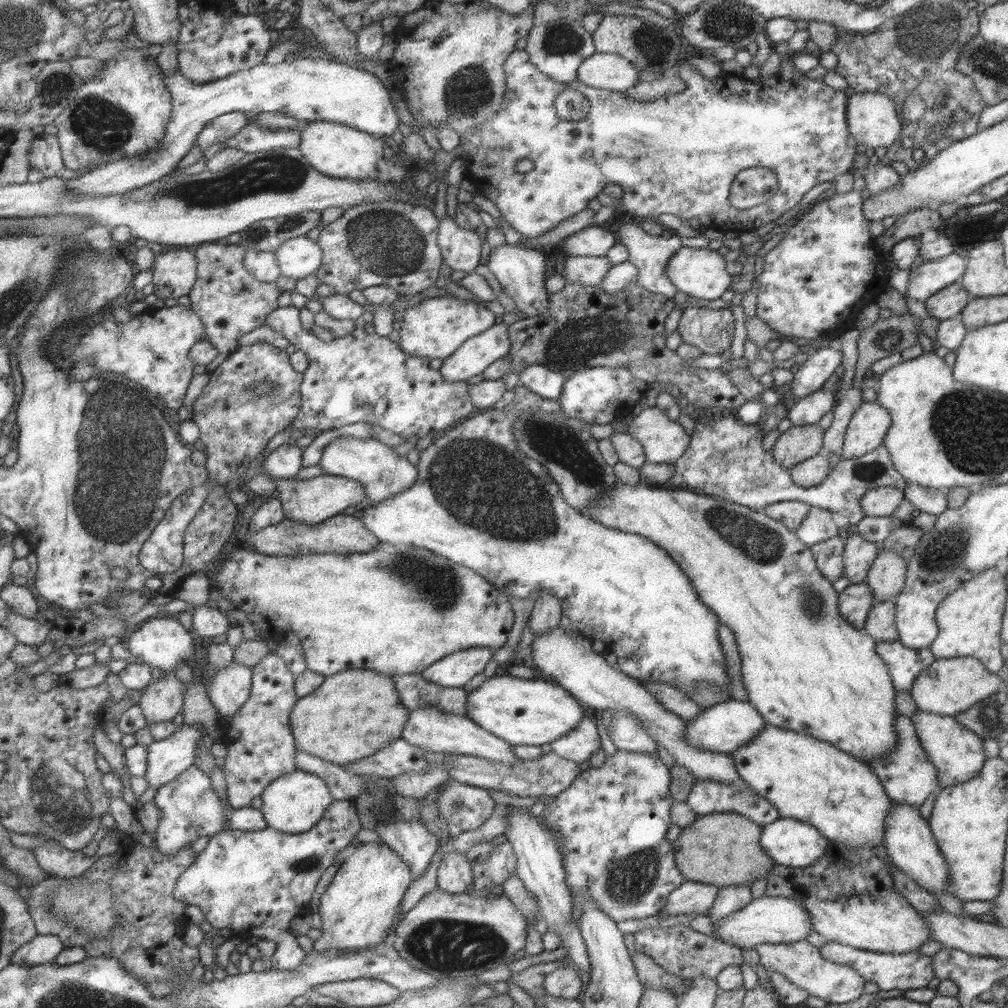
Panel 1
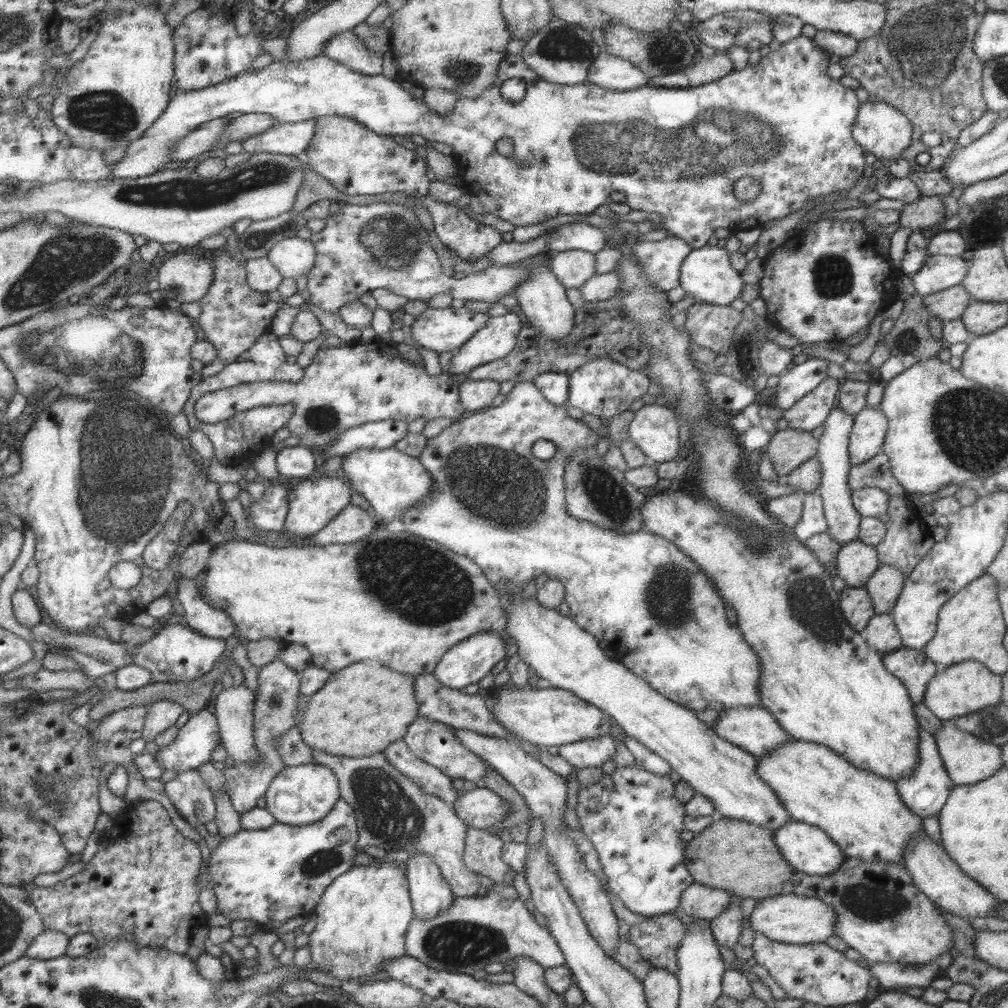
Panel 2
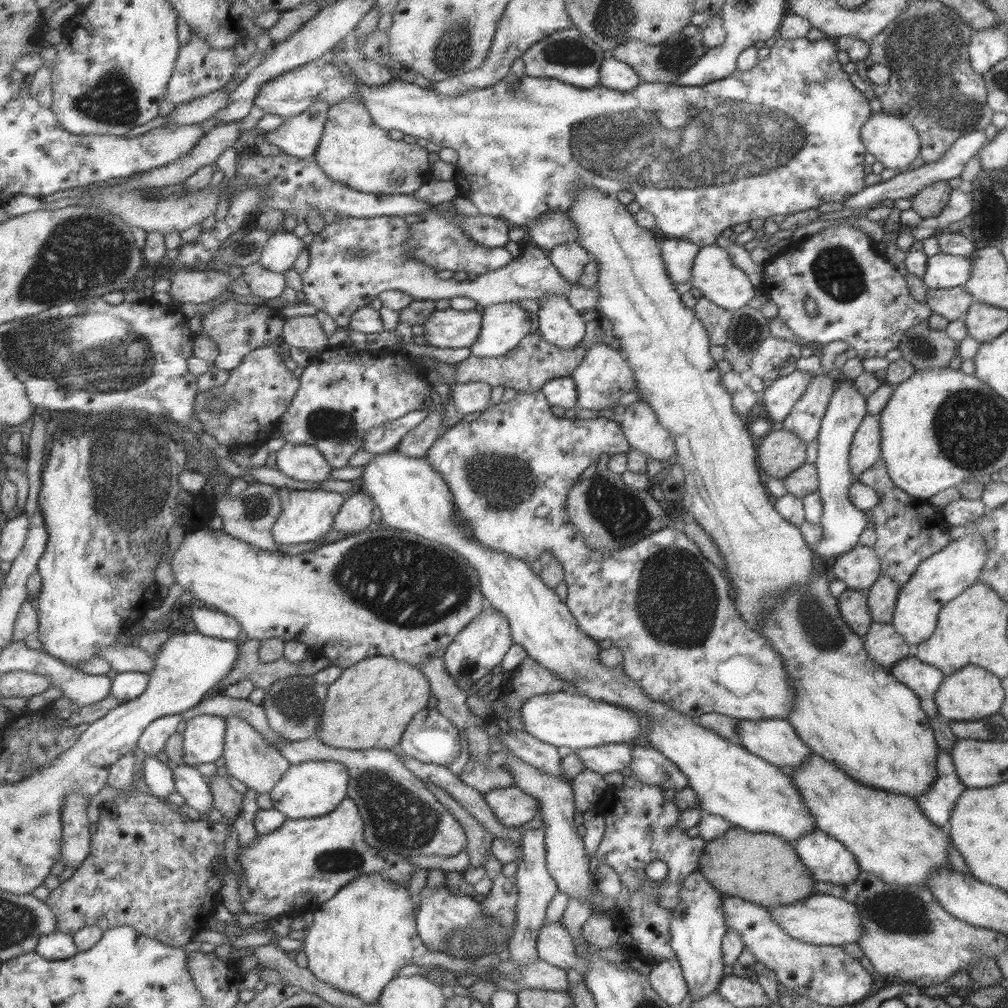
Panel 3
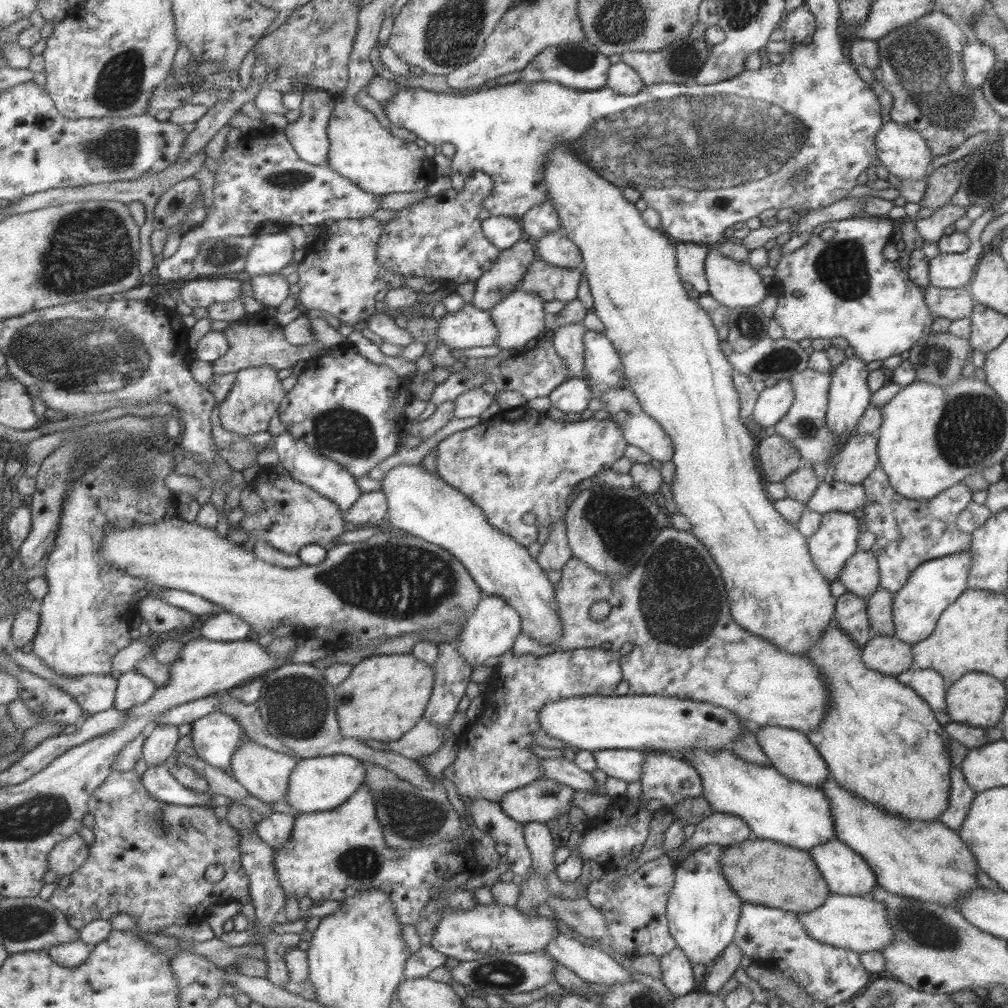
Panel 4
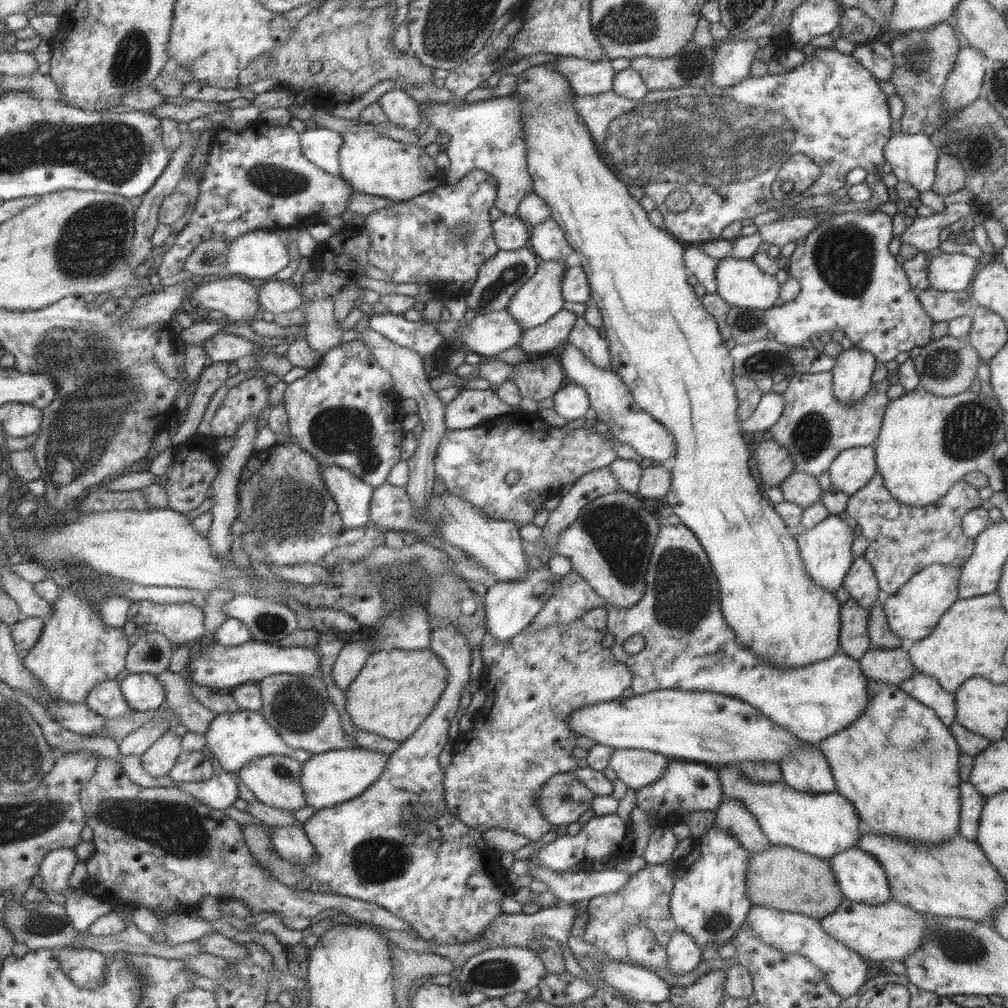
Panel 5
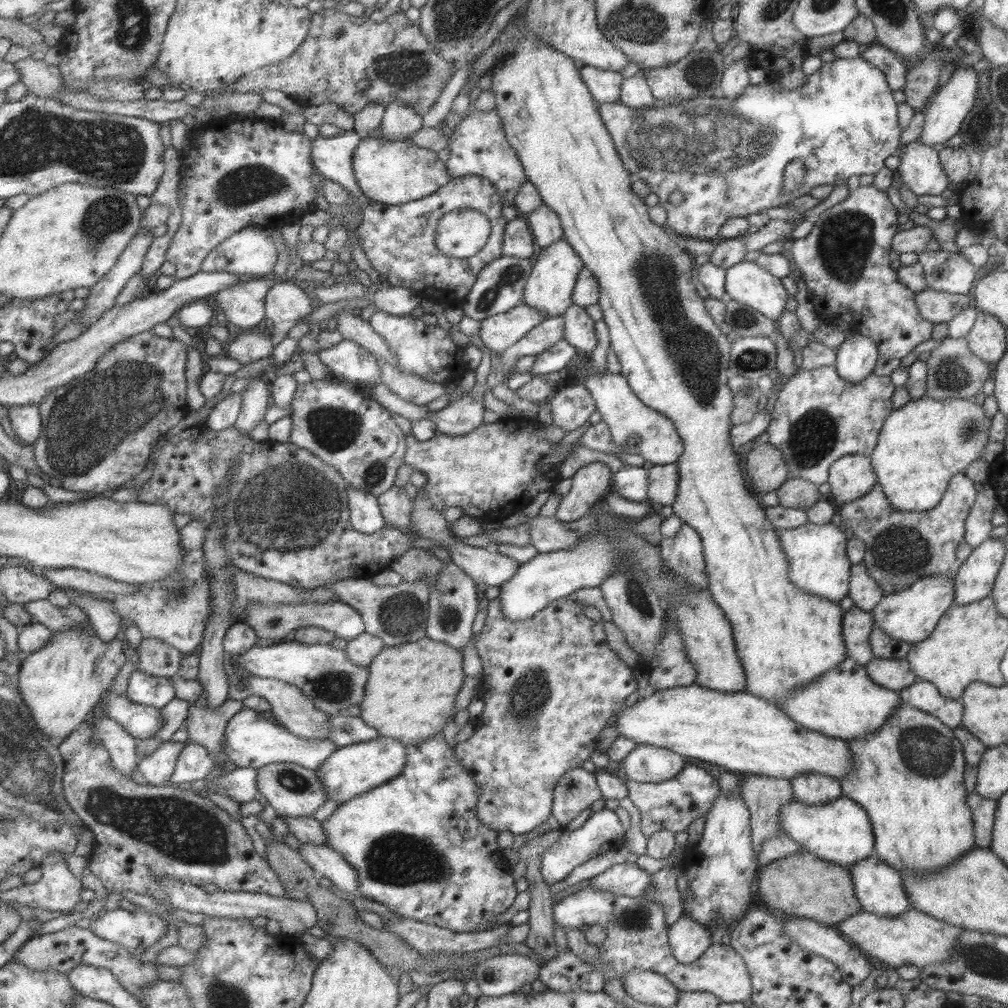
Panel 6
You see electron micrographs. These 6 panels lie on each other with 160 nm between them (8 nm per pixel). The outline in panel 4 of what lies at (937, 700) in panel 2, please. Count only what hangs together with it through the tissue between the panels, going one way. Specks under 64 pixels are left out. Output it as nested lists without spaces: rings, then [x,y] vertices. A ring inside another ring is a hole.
[[[967,672],[946,686],[946,711],[951,721],[978,727],[995,727],[1002,717],[1007,693],[1002,681],[981,672]]]

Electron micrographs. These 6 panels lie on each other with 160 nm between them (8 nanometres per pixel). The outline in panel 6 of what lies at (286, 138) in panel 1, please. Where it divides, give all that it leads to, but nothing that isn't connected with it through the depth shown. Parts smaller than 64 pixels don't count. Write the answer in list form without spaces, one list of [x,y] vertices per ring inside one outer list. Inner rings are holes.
[[[354,131],[340,137],[327,137],[318,134],[311,140],[310,155],[313,164],[325,179],[339,184],[349,192],[350,202],[347,207],[353,208],[352,215],[367,208],[372,201],[365,197],[353,177],[351,157],[354,148],[360,141],[360,136]]]

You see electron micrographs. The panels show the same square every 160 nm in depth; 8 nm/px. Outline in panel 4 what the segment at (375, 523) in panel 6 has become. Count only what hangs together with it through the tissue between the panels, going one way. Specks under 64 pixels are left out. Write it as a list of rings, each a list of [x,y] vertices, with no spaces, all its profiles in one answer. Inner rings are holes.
[[[287,431],[274,437],[272,443],[275,445],[274,449],[278,453],[280,463],[293,477],[293,480],[316,489],[318,493],[321,493],[321,496],[328,497],[329,500],[337,503],[342,512],[345,512],[349,505],[363,493],[357,487],[355,477],[351,476],[340,464],[321,456],[314,448],[293,438]]]

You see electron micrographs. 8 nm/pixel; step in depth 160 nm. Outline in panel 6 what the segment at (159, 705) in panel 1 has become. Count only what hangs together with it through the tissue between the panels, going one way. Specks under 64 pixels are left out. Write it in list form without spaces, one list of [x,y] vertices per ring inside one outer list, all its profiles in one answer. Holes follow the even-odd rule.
[[[167,741],[139,761],[138,770],[147,784],[170,784],[186,742]]]

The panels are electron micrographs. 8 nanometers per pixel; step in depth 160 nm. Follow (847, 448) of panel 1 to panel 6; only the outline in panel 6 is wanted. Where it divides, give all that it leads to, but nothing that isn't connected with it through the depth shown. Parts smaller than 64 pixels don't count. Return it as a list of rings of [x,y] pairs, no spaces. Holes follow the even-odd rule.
[[[848,454],[834,460],[828,468],[827,482],[837,504],[863,496],[876,483],[870,456]]]

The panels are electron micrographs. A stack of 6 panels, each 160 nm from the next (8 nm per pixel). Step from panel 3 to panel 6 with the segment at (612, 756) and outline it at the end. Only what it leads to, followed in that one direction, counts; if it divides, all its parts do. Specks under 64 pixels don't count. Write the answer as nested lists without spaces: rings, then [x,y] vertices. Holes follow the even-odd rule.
[[[636,744],[619,763],[625,779],[660,783],[673,778],[687,764],[687,760],[665,748]]]

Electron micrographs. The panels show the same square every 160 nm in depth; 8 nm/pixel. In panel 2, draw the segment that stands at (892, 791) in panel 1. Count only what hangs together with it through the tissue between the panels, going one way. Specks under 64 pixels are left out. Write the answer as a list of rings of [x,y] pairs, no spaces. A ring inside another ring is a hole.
[[[917,727],[916,731],[918,736],[918,763],[907,776],[898,778],[894,783],[897,789],[897,795],[901,798],[903,805],[913,814],[922,818],[937,814],[941,810],[941,807],[943,807],[943,804],[947,800],[947,796],[949,796],[949,791],[955,784],[953,784],[953,781],[943,768],[933,735],[921,727]]]

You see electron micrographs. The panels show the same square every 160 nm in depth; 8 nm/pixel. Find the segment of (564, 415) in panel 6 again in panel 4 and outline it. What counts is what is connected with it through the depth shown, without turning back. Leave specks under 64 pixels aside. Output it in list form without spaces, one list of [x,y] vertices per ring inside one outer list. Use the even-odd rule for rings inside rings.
[[[569,376],[565,382],[558,384],[547,395],[550,400],[550,406],[567,412],[582,412],[587,407],[590,398],[588,384],[579,377]]]

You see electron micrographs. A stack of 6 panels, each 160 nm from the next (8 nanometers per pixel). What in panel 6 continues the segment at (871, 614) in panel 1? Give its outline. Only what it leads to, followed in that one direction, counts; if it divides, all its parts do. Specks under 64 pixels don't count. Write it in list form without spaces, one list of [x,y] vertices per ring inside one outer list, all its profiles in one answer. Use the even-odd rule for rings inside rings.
[[[874,657],[865,664],[864,670],[875,684],[897,692],[918,680],[918,676],[911,671],[905,659]]]

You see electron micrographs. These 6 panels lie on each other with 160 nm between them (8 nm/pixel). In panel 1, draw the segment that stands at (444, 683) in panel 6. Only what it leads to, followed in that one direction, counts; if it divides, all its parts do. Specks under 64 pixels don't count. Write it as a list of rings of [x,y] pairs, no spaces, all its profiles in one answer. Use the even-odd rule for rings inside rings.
[[[350,669],[325,676],[313,692],[292,704],[288,717],[294,747],[341,766],[370,757],[400,737],[408,709],[399,697],[393,677],[375,671]]]

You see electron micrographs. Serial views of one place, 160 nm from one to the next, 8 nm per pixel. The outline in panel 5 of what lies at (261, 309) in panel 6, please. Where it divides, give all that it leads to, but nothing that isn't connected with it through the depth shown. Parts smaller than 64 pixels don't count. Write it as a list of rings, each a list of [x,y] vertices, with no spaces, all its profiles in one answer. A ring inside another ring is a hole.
[[[225,275],[203,280],[190,294],[189,304],[224,313],[230,322],[251,322],[259,310],[260,292],[251,280]]]

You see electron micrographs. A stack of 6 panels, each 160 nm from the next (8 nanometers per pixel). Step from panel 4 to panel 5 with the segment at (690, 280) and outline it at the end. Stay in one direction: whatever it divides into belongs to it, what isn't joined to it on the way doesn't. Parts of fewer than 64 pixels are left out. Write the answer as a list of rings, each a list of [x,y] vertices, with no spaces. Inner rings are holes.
[[[685,245],[682,259],[686,270],[695,276],[695,280],[703,286],[705,292],[715,293],[714,272],[718,259],[707,256],[705,251],[694,245]]]

